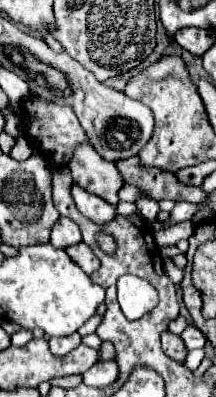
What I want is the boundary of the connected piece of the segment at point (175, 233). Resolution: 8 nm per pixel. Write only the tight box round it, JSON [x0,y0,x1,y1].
[155,221,195,245]

